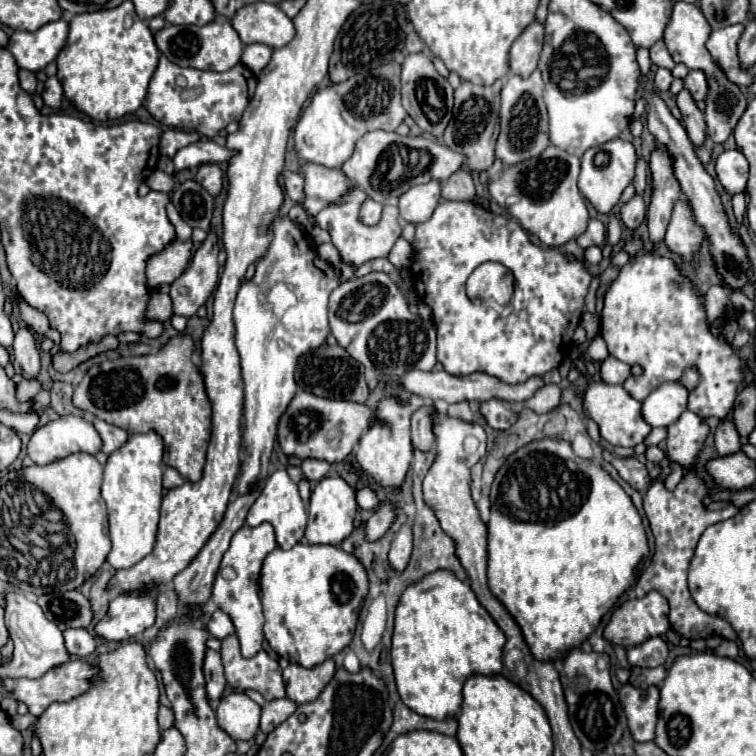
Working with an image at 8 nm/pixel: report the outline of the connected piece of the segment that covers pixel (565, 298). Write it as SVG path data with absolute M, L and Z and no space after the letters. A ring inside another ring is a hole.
M441 200L435 214L417 226L413 252L415 260L411 264L411 276L415 280L415 292L433 310L433 322L437 328L437 360L449 374L467 376L473 372L485 372L509 384L517 384L531 376L543 376L563 362L571 346L571 336L581 322L585 296L591 284L591 274L583 262L569 262L557 248L539 248L531 244L527 232L515 220L487 212L475 202L447 200ZM489 260L507 266L515 276L515 294L503 308L501 318L491 318L491 310L485 308L481 300L465 298L467 278L479 264Z

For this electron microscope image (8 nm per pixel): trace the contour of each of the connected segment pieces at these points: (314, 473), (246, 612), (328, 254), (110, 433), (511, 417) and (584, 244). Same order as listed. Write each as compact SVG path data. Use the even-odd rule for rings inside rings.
M303 460L301 468L303 468L305 478L309 478L311 482L313 482L313 480L317 482L317 480L321 480L321 478L327 474L329 464L327 464L325 460Z
M269 522L259 524L257 528L251 528L243 524L239 532L231 538L229 550L223 554L221 566L217 570L215 582L213 582L213 594L211 602L227 612L235 624L237 638L241 642L241 654L243 656L255 656L261 650L263 644L263 612L261 612L261 600L259 600L259 570L269 552L277 548L275 532Z
M331 242L318 245L317 253L319 254L320 258L327 260L327 262L329 262L332 265L341 262L339 252Z
M95 418L95 420L93 420L93 426L95 426L95 430L99 432L99 436L101 436L101 440L103 440L101 450L103 450L105 454L111 454L113 450L121 448L121 446L127 442L127 438L129 438L129 434L127 434L123 428L113 426L113 424L107 424L105 420Z
M485 400L481 402L481 414L493 430L507 430L517 422L517 414L509 408L509 404L501 400Z
M591 218L585 234L577 238L577 244L581 248L589 248L589 246L603 246L603 242L605 242L605 226L603 222Z

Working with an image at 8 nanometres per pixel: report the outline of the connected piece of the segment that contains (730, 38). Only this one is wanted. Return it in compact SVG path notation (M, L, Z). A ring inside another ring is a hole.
M733 24L733 26L725 26L719 30L713 30L707 48L713 54L713 58L717 60L717 64L725 70L727 78L735 84L743 84L743 86L751 86L751 68L741 70L739 64L739 56L737 56L737 40L743 32L743 24Z

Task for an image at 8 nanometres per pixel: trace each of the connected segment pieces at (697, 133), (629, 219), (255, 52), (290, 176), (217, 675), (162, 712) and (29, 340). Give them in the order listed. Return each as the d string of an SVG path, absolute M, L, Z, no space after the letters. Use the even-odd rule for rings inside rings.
M685 88L677 94L677 106L683 114L683 124L685 124L689 140L693 142L693 146L701 148L705 144L707 124L705 124L705 118L703 118L703 112L699 112L699 108L695 106L691 94Z
M635 194L629 202L625 202L625 204L621 206L619 212L621 212L621 220L623 220L623 224L625 224L627 228L635 230L635 228L639 228L639 224L643 222L645 212L647 212L647 206L645 206L643 198L641 198L639 194Z
M249 44L245 46L243 50L243 56L241 56L241 62L257 76L271 60L271 48L265 46L265 44Z
M283 172L283 190L293 202L303 200L303 178L295 172Z
M207 650L205 654L205 680L207 680L207 696L211 700L219 700L225 690L225 676L223 676L223 664L221 654L215 650Z
M159 706L159 728L161 728L161 730L167 730L167 728L173 726L173 722L175 722L175 718L173 718L171 708Z
M23 326L15 334L13 366L15 366L15 372L23 374L25 378L35 378L39 374L39 350L37 350L35 338L27 326Z

